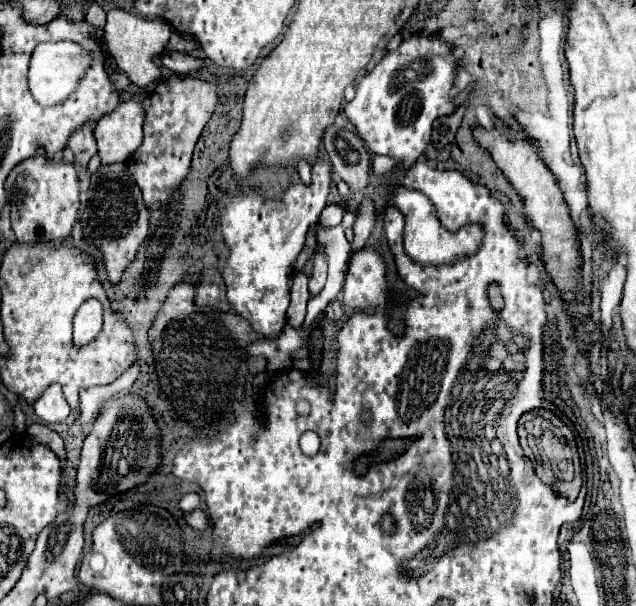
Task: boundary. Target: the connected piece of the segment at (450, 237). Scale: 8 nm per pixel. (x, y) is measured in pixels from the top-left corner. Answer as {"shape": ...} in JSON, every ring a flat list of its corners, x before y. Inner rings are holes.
{"shape":[[396,188,394,190,396,194,390,194,396,208,404,214,404,220,406,220,406,226,404,226,404,248,406,248,406,254,420,262,420,264,452,264,472,252,476,252,478,244,480,244,480,226,462,226,458,232,448,232,440,220,438,220,438,214,436,214,436,208,434,204,420,192,410,192,406,188]]}

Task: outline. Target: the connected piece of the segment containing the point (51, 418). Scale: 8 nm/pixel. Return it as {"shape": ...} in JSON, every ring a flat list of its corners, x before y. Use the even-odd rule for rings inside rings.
{"shape":[[52,384,52,386,42,394,42,398,38,398,38,400,34,402,36,416,42,418,42,420,48,422,48,424,66,420,68,409,70,408,68,408,67,402,64,396,62,396,58,384]]}

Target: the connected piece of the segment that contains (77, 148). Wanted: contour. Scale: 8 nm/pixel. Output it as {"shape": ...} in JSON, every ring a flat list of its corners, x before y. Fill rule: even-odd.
{"shape":[[92,122,82,124,80,128,76,128,76,132,70,136,70,148,74,150,76,156,76,164,78,166,86,166,88,160,96,154,96,142,92,136]]}

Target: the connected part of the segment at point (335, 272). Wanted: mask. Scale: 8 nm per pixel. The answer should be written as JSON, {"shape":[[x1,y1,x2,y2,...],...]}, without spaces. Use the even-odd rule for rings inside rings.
{"shape":[[346,212,340,226,324,228,324,226,316,224,316,242,318,242,318,248,324,250,326,260,328,260,328,280,326,280,326,286,322,288,322,292,318,296,310,298,306,320,314,320,322,312,322,308,326,308,328,302,334,300,338,296,338,292,342,290,344,272,348,268,348,256,352,254,352,248,350,248,348,240,344,238,344,228,352,226,354,220,356,220,356,216,352,212]]}

